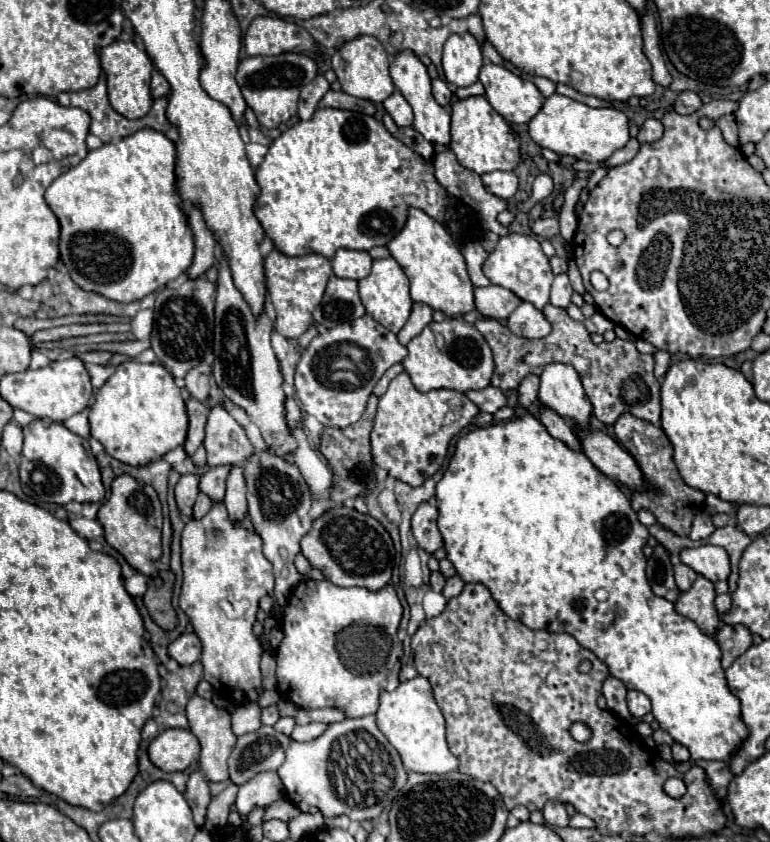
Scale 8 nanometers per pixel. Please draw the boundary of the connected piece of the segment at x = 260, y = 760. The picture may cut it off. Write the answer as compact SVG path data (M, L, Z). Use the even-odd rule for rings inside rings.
M261 726L257 732L239 736L229 756L231 782L241 786L259 772L277 770L285 760L285 748L289 740L289 736L279 734L271 726Z

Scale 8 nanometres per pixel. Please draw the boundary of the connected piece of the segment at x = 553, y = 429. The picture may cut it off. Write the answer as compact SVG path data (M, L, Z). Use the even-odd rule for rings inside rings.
M539 410L541 412L541 416L539 416L539 420L541 420L541 424L547 428L547 432L553 436L553 438L557 438L557 440L561 440L565 446L569 446L571 450L577 450L577 452L581 452L581 440L579 440L579 436L573 432L573 428L563 420L563 418L559 418L557 414L551 414L551 410Z

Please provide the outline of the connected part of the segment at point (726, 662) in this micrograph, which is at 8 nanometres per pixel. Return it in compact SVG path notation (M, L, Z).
M723 624L717 630L715 638L723 652L723 668L729 668L733 664L733 660L751 646L751 632L741 624L735 624L735 626Z

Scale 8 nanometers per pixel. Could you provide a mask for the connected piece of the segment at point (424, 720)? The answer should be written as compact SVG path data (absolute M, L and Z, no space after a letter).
M417 676L413 680L401 682L393 692L383 692L379 696L379 710L375 718L379 730L399 752L407 772L447 774L457 770L459 760L449 752L445 740L445 720L433 698L433 690L427 678Z

